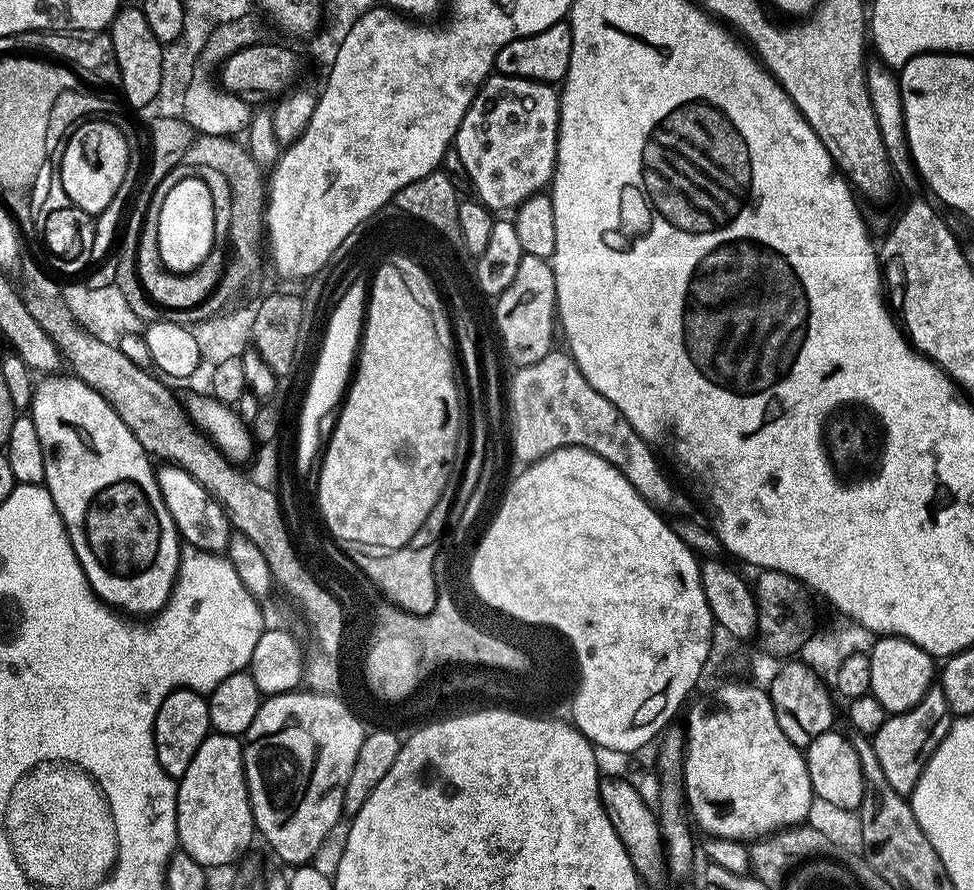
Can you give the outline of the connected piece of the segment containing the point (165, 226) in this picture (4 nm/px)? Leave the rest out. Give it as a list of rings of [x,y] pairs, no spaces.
[[[186,177],[180,180],[160,200],[160,209],[156,212],[154,240],[159,245],[158,254],[162,256],[164,267],[175,274],[192,272],[203,265],[206,254],[212,251],[216,239],[214,226],[214,204],[210,202],[209,191],[203,181]]]

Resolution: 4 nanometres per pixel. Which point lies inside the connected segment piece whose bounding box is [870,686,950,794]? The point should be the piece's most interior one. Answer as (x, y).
(904, 744)

